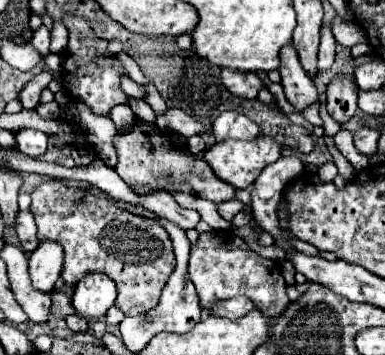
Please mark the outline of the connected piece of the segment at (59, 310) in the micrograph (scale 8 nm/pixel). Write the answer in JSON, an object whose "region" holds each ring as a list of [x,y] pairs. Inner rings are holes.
{"region":[[[54,291],[52,295],[52,307],[50,307],[50,315],[54,319],[66,319],[68,315],[76,315],[76,317],[82,317],[78,315],[78,311],[74,309],[70,297],[64,293],[64,291]]]}

